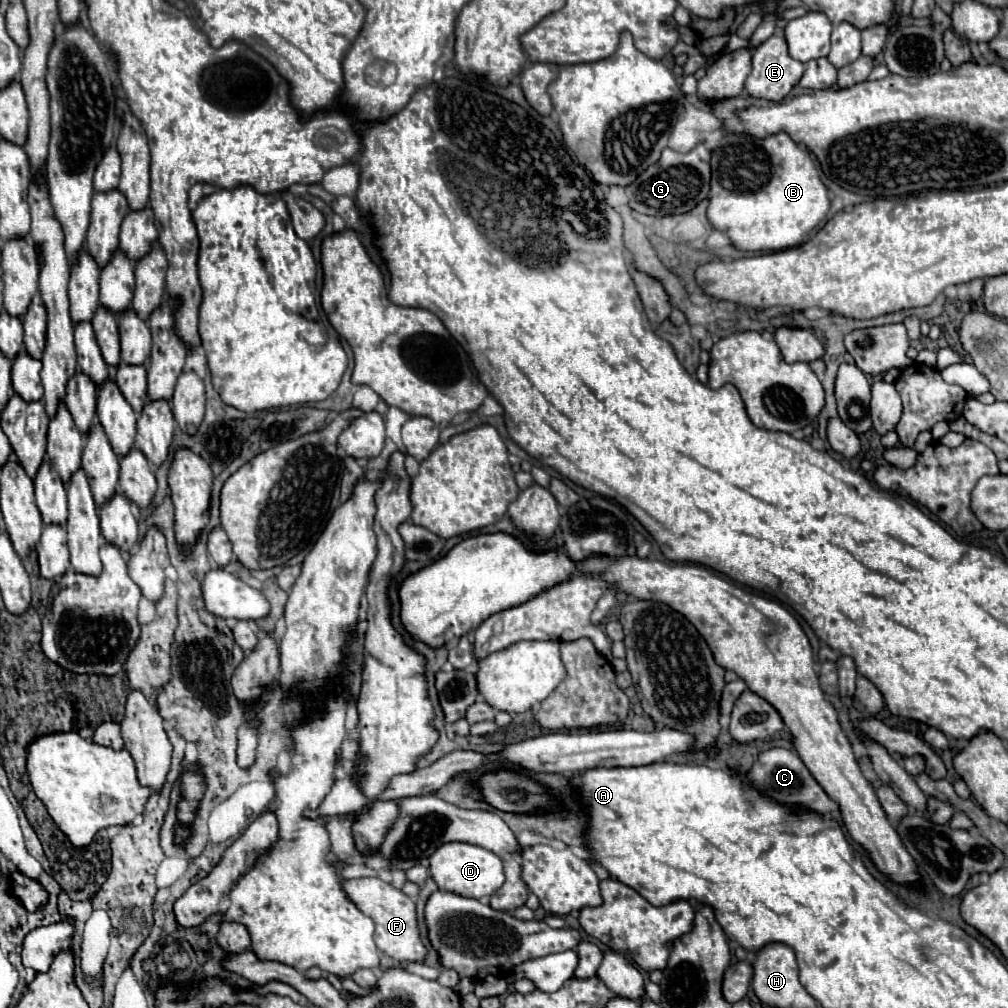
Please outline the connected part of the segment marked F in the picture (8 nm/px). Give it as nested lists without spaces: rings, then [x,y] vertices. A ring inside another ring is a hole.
[[[361,877],[361,879],[347,879],[343,881],[347,897],[375,921],[375,943],[377,947],[397,959],[397,961],[423,961],[427,957],[427,947],[421,943],[419,925],[417,925],[417,911],[415,901],[407,897],[401,889],[377,879],[377,877]]]

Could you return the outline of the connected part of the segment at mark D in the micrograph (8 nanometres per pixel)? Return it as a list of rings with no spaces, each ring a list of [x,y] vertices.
[[[443,843],[443,847],[429,857],[429,871],[441,891],[451,891],[473,899],[493,895],[505,881],[501,859],[491,851],[469,843]]]

